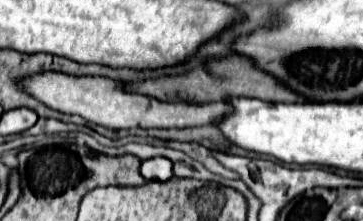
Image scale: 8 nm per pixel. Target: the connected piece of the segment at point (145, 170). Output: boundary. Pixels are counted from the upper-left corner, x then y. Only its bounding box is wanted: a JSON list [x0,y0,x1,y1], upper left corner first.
[141,157,173,181]

